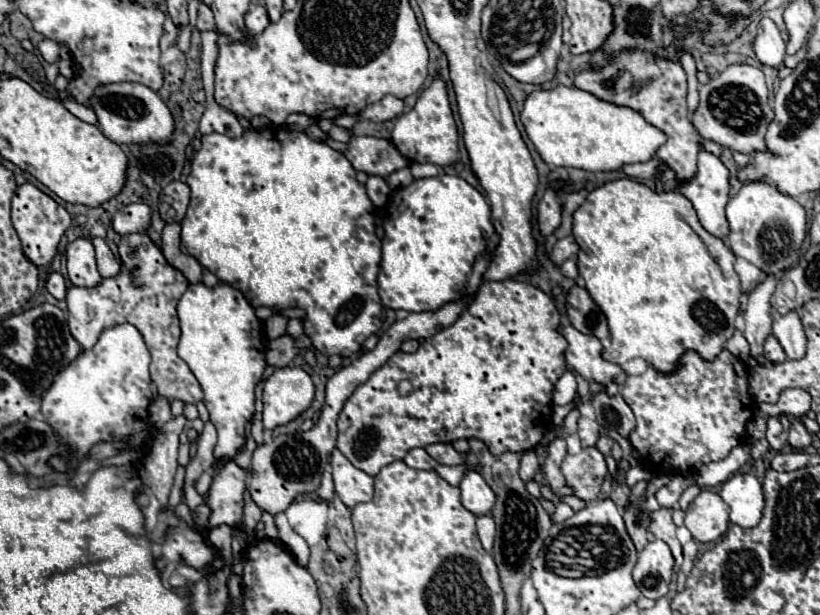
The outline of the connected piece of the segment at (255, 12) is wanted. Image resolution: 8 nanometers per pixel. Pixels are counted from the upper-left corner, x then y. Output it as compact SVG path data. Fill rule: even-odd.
M254 5L248 13L246 13L246 33L250 37L258 37L266 27L268 27L270 19L266 13L264 5Z

